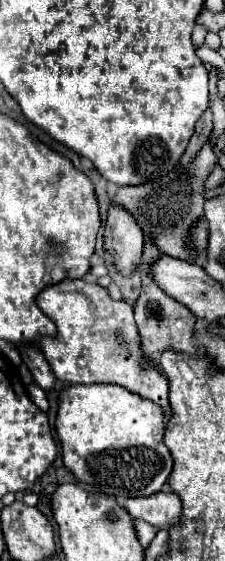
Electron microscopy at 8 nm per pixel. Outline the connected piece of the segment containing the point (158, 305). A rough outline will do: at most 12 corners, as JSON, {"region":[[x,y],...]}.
{"region":[[145,243],[135,303],[141,365],[173,349],[197,353],[193,313],[149,277],[157,249]]}

